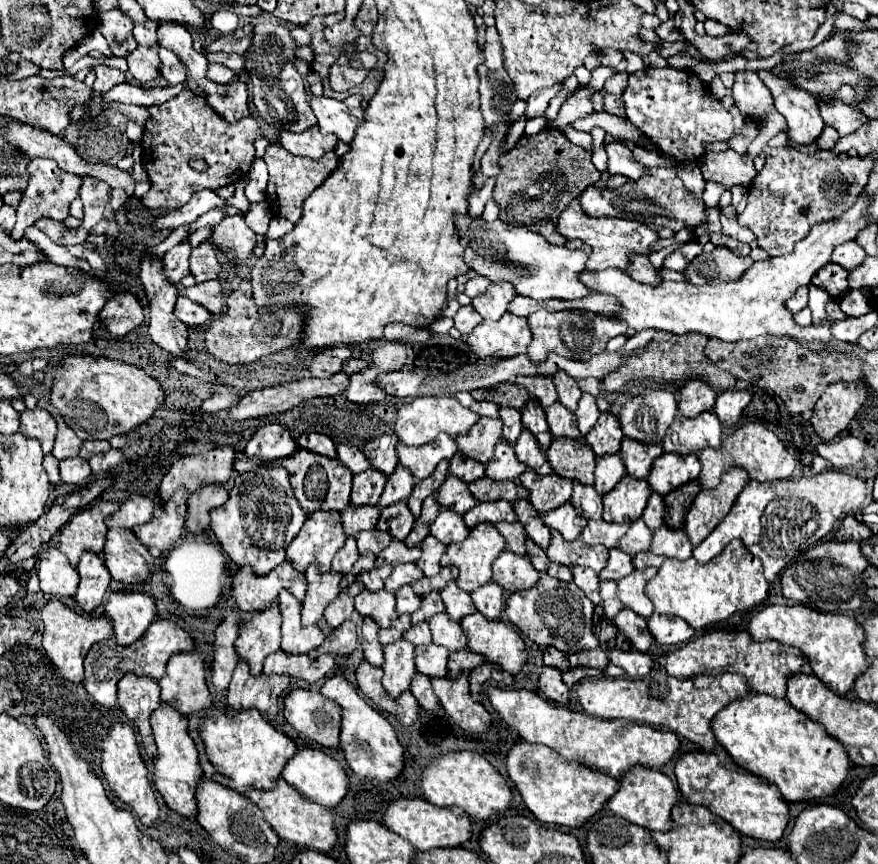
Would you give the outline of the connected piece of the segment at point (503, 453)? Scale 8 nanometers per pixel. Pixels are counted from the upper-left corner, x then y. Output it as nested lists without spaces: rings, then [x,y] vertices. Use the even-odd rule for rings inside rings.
[[[504,440],[496,444],[492,460],[486,462],[486,476],[492,480],[518,480],[524,470],[528,470],[528,466],[516,458],[514,446]]]

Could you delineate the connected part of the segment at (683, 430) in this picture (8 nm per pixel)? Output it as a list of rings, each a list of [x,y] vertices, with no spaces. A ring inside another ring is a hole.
[[[704,412],[696,418],[678,416],[672,426],[666,430],[666,438],[662,442],[664,452],[678,454],[696,454],[708,446],[718,446],[722,436],[722,424],[714,412]],[[672,434],[678,436],[678,442],[672,442]]]

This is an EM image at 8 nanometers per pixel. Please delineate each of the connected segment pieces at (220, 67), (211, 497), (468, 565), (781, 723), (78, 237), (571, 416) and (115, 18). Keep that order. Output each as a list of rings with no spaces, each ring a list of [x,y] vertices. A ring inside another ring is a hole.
[[[208,64],[206,78],[210,78],[212,82],[218,82],[218,84],[228,84],[234,76],[236,76],[236,72],[232,72],[230,68],[226,68],[224,64]]]
[[[208,484],[188,496],[188,516],[186,528],[194,534],[200,534],[210,524],[210,510],[222,506],[228,500],[228,492],[220,484]]]
[[[480,524],[476,528],[470,530],[470,536],[458,546],[458,544],[450,544],[442,556],[442,566],[458,566],[460,574],[456,578],[456,582],[460,584],[462,590],[466,592],[474,592],[476,588],[480,588],[482,584],[492,580],[492,562],[498,558],[498,554],[506,548],[504,536],[496,530],[494,524]]]
[[[750,692],[714,716],[712,732],[736,764],[776,784],[786,802],[818,800],[834,794],[850,768],[848,754],[840,742],[828,736],[824,726],[794,710],[786,698]]]
[[[40,218],[40,222],[36,222],[36,226],[38,226],[52,242],[64,244],[64,246],[68,246],[68,244],[82,244],[82,242],[86,242],[88,236],[90,236],[90,232],[84,230],[82,226],[76,228],[76,230],[72,230],[72,228],[68,228],[64,222],[52,220],[52,218]]]
[[[554,402],[552,406],[546,408],[546,420],[550,426],[550,432],[554,438],[566,436],[566,438],[582,438],[578,424],[576,424],[576,414],[570,412],[564,404]]]
[[[118,8],[110,10],[110,12],[102,12],[96,28],[102,32],[112,54],[118,56],[118,58],[128,56],[130,52],[134,52],[138,48],[138,44],[132,36],[134,24],[128,18],[124,18]]]

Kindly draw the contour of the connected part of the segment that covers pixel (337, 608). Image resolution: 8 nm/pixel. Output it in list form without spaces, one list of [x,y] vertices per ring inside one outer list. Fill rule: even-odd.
[[[354,582],[352,586],[344,588],[332,604],[328,604],[328,608],[324,610],[324,618],[328,620],[328,624],[332,628],[340,626],[344,620],[348,620],[352,616],[352,612],[354,612],[354,596],[360,594],[362,590],[364,590],[364,586],[360,582]]]

